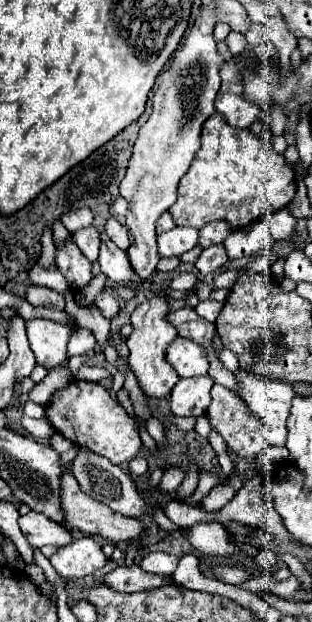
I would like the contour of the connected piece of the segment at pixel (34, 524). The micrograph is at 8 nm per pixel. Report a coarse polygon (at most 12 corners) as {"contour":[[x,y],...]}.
{"contour":[[36,511],[20,517],[32,547],[62,547],[70,529]]}

